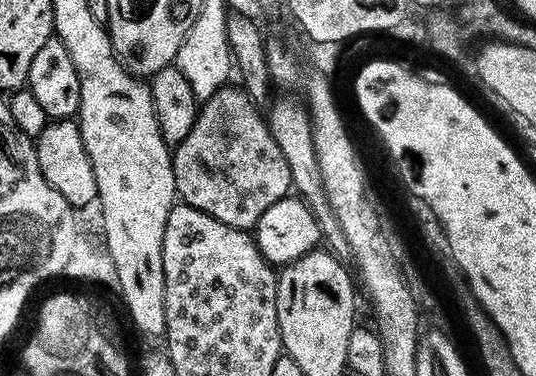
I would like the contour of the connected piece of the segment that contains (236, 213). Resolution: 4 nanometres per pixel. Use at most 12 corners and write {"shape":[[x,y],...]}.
{"shape":[[239,84],[171,150],[177,198],[255,230],[294,189]]}

